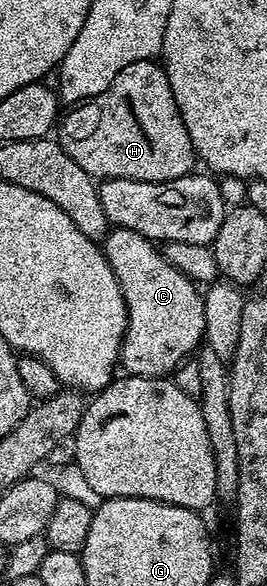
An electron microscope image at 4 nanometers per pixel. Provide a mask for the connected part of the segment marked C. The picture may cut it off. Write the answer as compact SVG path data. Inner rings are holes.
M114 228L107 231L104 251L106 261L112 266L126 299L126 336L122 340L121 367L126 367L125 371L132 376L165 377L174 367L175 371L187 357L197 353L203 343L206 335L203 293L195 281L163 258L155 241L144 238L144 234L136 230Z

